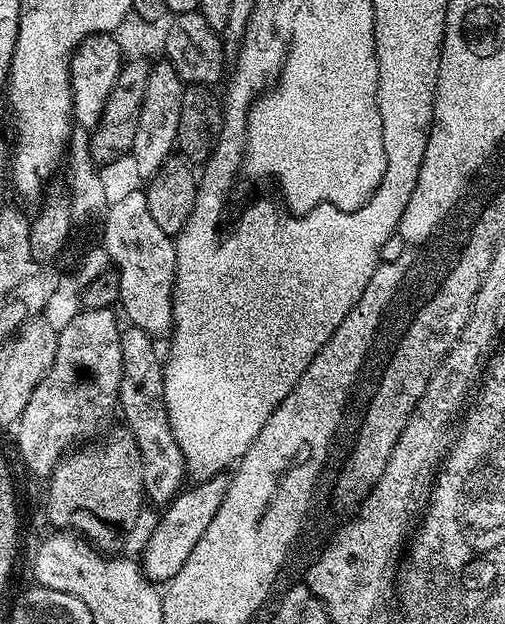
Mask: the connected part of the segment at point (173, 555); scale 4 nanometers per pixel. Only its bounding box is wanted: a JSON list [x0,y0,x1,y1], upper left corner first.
[141,475,228,584]

